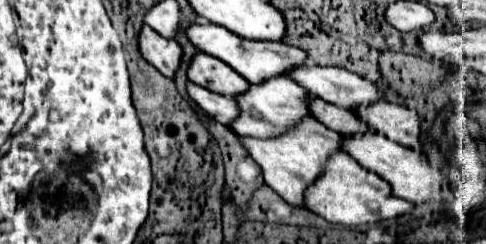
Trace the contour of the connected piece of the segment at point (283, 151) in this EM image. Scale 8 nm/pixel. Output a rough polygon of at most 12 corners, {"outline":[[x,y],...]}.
{"outline":[[300,119],[270,139],[240,137],[264,181],[304,207],[340,135]]}

